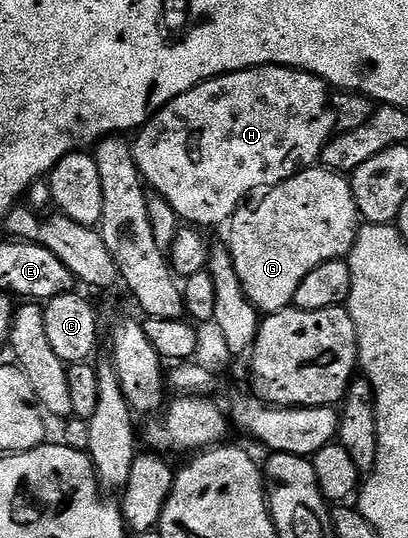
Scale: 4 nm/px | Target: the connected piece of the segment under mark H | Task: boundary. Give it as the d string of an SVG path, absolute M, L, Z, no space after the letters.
M268 64L258 68L248 68L242 72L229 72L226 76L217 76L214 80L204 80L201 84L196 84L191 90L179 94L170 104L164 104L157 111L157 114L150 118L136 133L137 140L132 141L133 157L141 172L141 179L158 197L165 199L170 204L175 214L186 225L200 226L202 229L209 230L212 224L224 225L228 222L246 198L260 193L262 190L273 188L277 184L282 184L284 180L291 178L296 172L301 172L304 168L312 168L320 161L321 152L325 148L326 142L335 132L332 119L327 118L330 108L331 89L329 85L318 76L312 76L309 72L304 72L298 68L284 68L278 64Z

